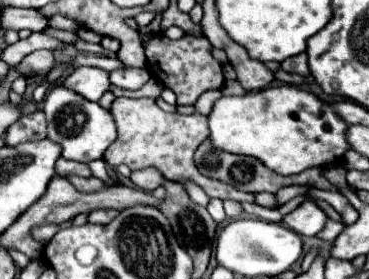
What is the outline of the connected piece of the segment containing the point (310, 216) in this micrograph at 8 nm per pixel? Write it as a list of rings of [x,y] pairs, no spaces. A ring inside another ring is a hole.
[[[305,201],[283,221],[289,229],[293,229],[299,235],[317,235],[325,227],[327,219],[329,217],[321,207],[317,207],[313,201]]]

